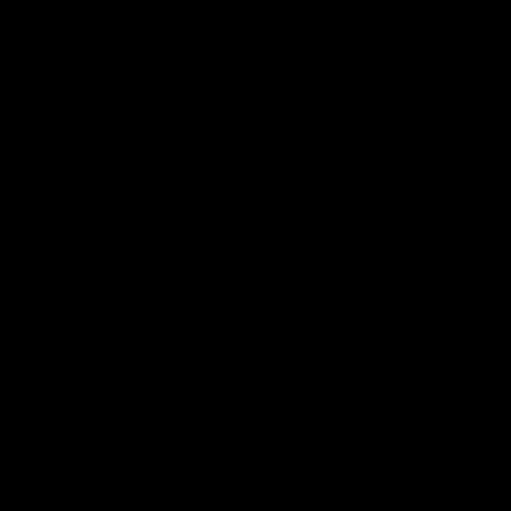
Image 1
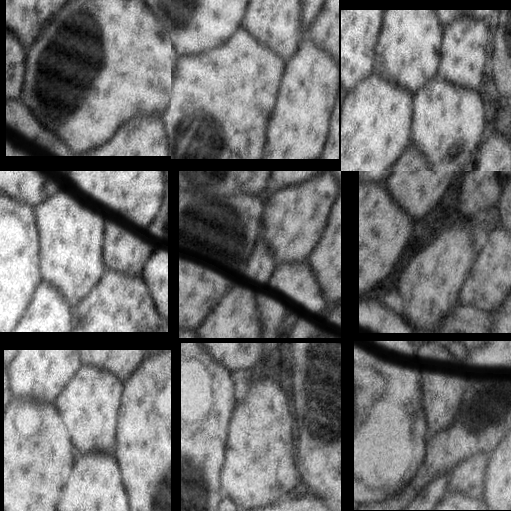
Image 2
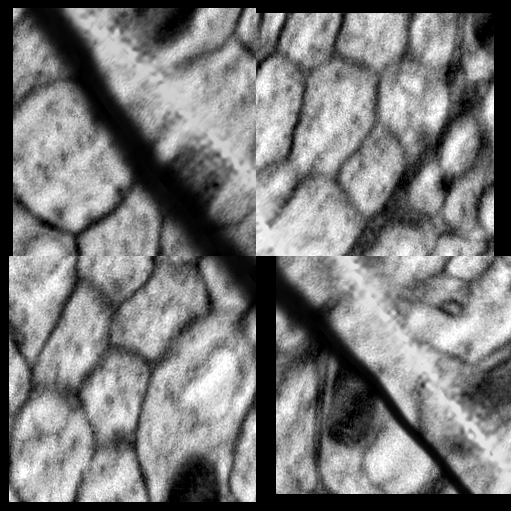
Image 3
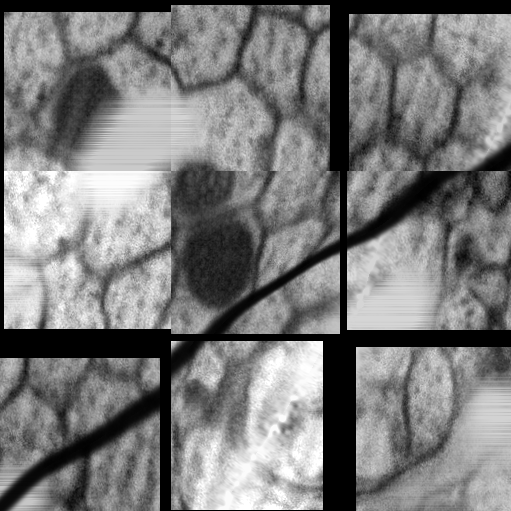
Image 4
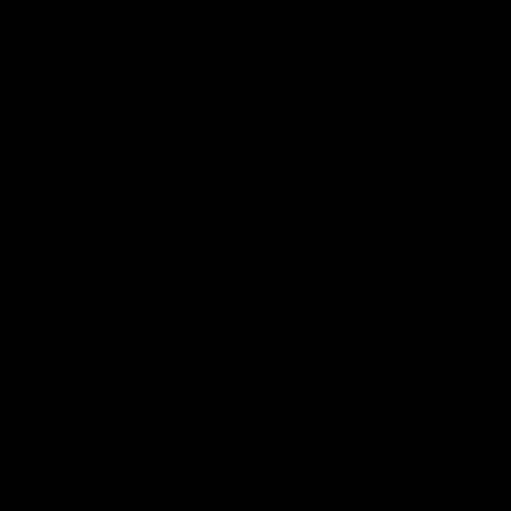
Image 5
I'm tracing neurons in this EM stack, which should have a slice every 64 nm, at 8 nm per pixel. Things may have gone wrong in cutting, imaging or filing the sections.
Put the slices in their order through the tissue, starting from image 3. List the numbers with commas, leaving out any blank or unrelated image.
3, 2, 4

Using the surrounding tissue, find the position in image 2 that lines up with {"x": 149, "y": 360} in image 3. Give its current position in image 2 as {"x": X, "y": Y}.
{"x": 117, "y": 371}

